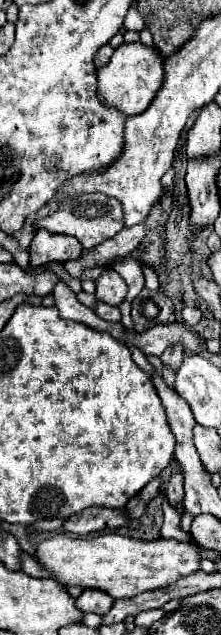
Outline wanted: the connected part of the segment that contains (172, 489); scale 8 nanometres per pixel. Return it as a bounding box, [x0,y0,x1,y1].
[167,461,185,515]

